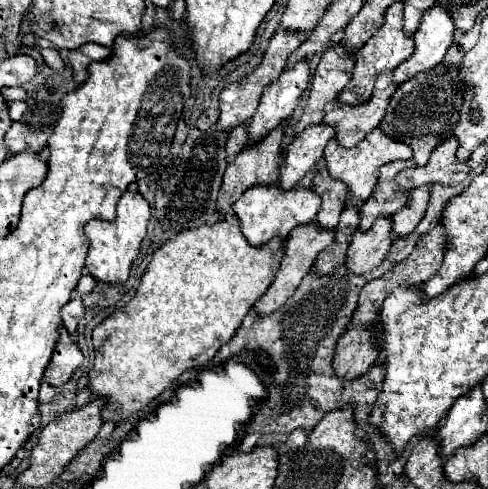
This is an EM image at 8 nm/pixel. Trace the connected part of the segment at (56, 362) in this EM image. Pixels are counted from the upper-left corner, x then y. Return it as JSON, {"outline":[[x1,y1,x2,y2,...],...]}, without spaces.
{"outline":[[62,326,58,328,58,342,54,346,54,352,52,352,52,358,50,358,50,364,44,372,44,382,52,384,52,386,62,386,64,382,70,380,70,376,74,374,74,370,82,364,84,356,82,352,78,350,78,346,72,342,68,330,64,330]]}

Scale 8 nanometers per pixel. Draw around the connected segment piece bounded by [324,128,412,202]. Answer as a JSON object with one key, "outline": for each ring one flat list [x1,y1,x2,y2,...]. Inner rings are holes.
{"outline":[[380,128,372,130,356,148,340,148,340,144,336,144,334,140,328,142,328,146,324,148,324,164,330,172,330,176,334,180,340,180,346,184,346,188,352,192,352,196,356,200,366,200,374,186,376,186,376,180,378,180,378,168,382,164,388,164,388,162,394,162,394,160,410,160,412,158,412,150,406,146,406,144,400,144,388,136,384,136,380,132]]}

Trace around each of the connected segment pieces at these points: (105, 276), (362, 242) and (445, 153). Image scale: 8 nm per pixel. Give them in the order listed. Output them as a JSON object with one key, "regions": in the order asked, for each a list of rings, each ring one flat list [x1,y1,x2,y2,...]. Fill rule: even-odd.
{"regions":[[[126,190,118,202,118,214,116,220,108,222,102,218,94,218,84,226,84,232,88,236,90,248,86,256,86,270,102,282,126,282,130,274,130,266,134,258,140,252,140,242,146,236,146,226,150,218,150,204,140,192]],[[380,218,372,224,370,230,354,232,346,254,346,268,354,274,366,274,374,270,388,254,392,244,392,220]],[[448,138,446,142,442,142,440,146,436,146,432,150,426,166,402,170,396,176,398,186,402,190,410,192,418,186,432,186,432,184,456,186,456,184,464,182,470,168,468,168,466,162,456,162,456,148,458,148,456,140]]]}

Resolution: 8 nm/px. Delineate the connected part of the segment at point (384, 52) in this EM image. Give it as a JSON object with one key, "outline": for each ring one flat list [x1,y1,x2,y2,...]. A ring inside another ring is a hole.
{"outline":[[402,2,388,8,386,24,384,24,384,28,380,26,378,32,356,52,356,64,354,64,352,80,346,85,344,92,338,96,338,104,342,104,342,106,358,106,362,102,368,102,370,96,372,96,372,92,374,92,376,78,380,74,384,74,384,72,392,72,398,64,402,64,404,60,408,60,412,56,412,52,414,52,414,40,402,34],[390,12,400,12,400,14,390,16],[392,20,400,20,400,22,396,24,396,28,388,30,386,24,392,22]]}

